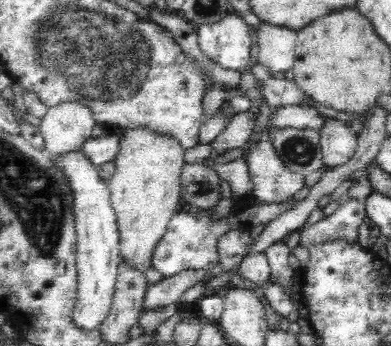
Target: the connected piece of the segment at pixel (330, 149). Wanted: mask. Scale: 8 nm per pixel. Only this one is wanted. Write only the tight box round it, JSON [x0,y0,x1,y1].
[319,117,358,166]

